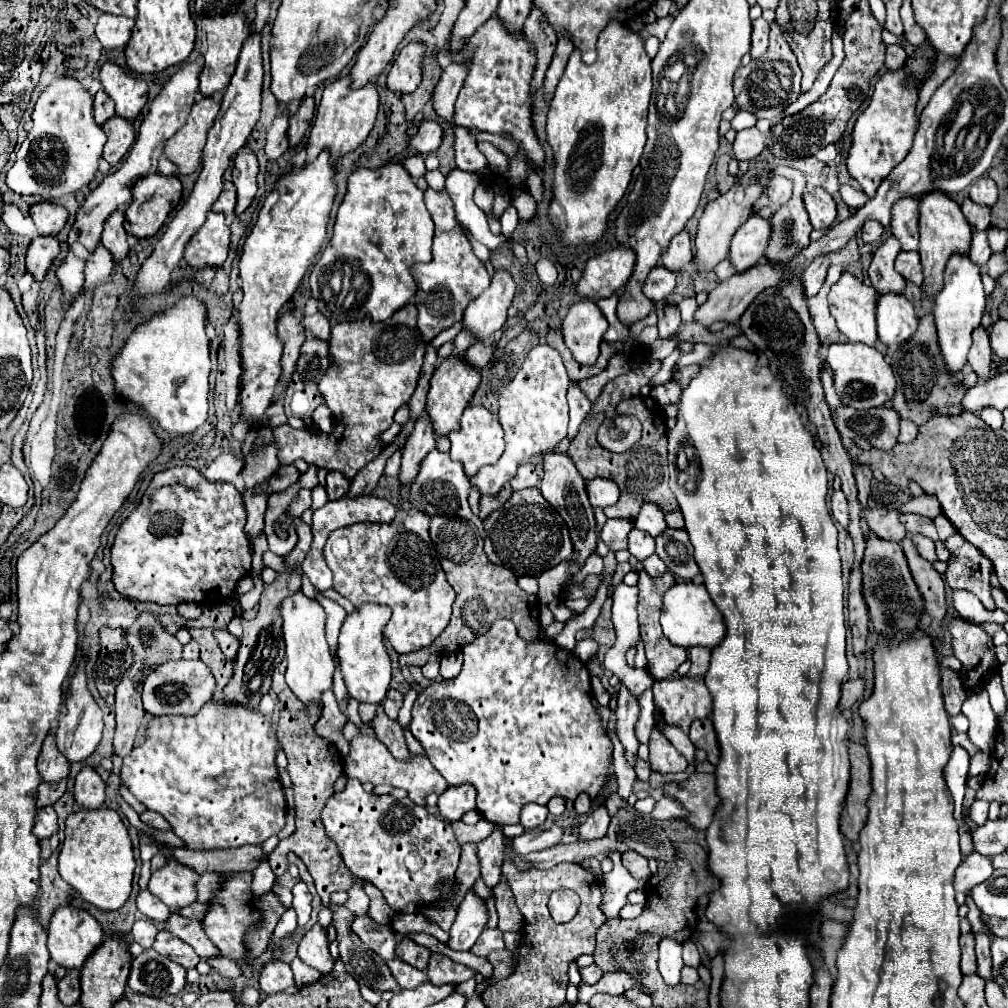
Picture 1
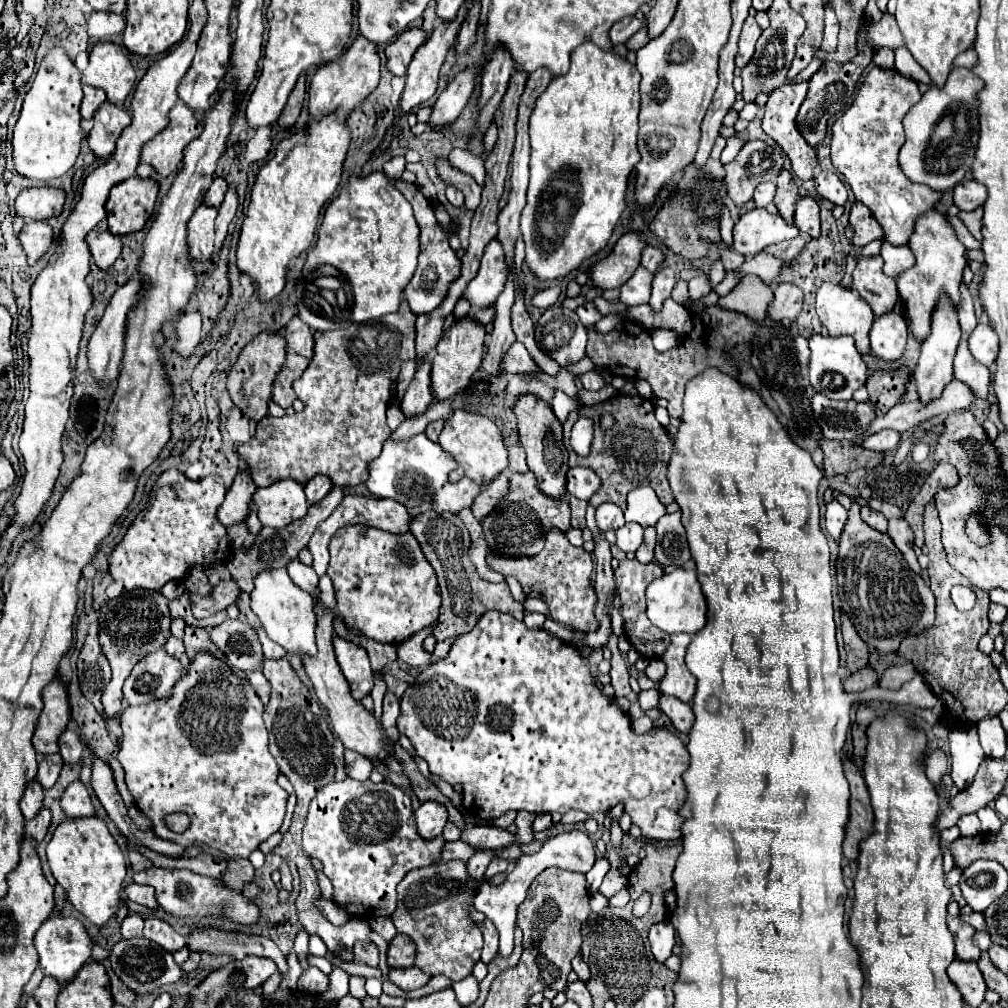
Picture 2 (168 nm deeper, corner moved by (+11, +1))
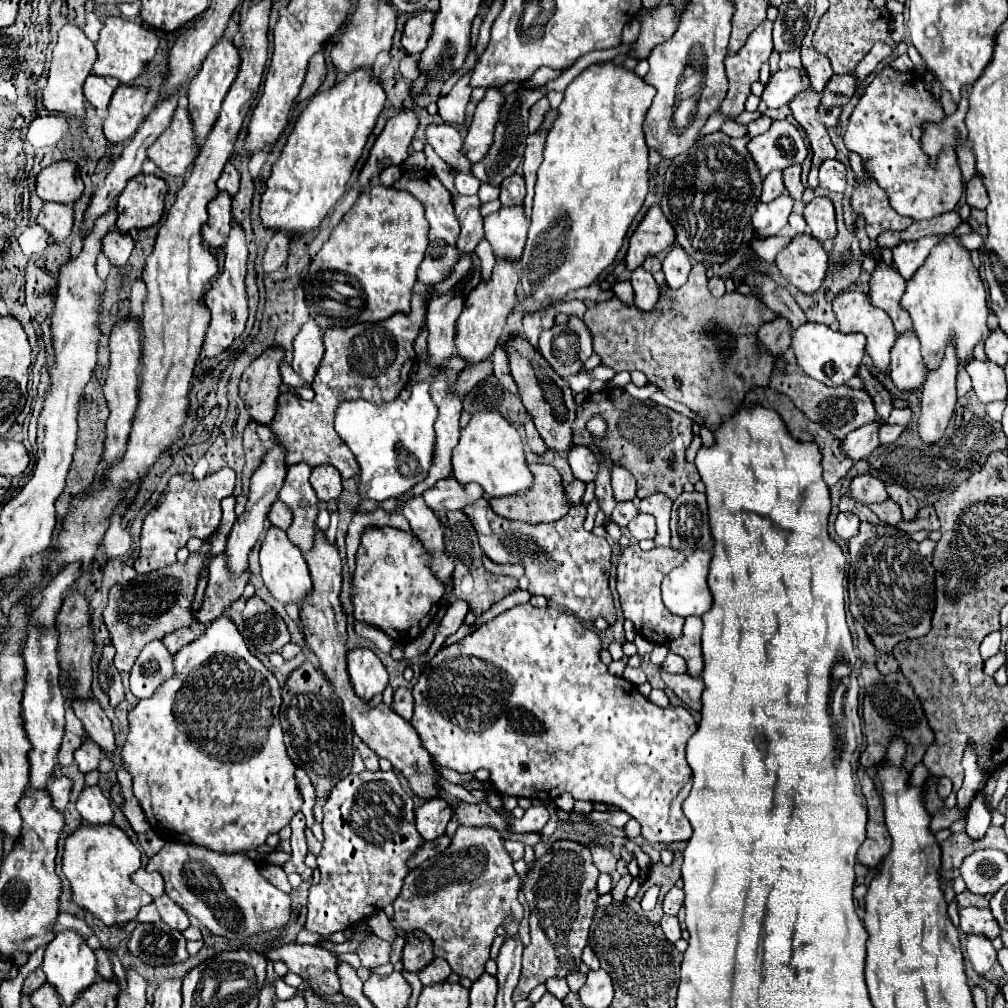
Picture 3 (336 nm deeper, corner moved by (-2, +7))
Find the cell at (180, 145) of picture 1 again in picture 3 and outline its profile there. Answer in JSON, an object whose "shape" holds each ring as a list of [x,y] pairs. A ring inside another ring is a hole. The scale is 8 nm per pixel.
{"shape":[[[177,107],[167,131],[147,149],[147,157],[167,175],[185,175],[197,157],[193,121],[187,107]]]}

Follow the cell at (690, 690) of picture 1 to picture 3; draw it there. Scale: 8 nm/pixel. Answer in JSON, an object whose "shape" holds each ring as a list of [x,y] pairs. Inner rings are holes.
{"shape":[[[687,617],[683,627],[683,637],[669,643],[669,649],[687,661],[687,675],[701,677],[703,657],[701,657],[701,617]]]}

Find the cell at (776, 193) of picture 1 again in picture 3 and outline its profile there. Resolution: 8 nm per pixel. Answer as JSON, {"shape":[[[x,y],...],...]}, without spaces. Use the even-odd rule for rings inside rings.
{"shape":[[[771,171],[769,177],[763,181],[763,195],[761,201],[763,203],[771,203],[775,197],[785,193],[785,185],[783,185],[783,173],[781,171]]]}

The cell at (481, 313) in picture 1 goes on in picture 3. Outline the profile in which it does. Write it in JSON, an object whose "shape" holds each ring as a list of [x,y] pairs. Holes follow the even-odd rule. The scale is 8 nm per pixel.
{"shape":[[[501,207],[497,213],[485,217],[485,239],[491,243],[495,257],[501,261],[519,261],[527,241],[527,227],[523,207]]]}

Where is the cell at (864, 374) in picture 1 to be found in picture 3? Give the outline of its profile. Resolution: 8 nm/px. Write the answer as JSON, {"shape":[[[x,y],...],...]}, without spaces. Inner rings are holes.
{"shape":[[[805,323],[799,329],[793,331],[793,351],[797,357],[797,363],[803,367],[803,371],[825,383],[827,387],[839,387],[839,385],[847,385],[849,379],[857,377],[859,367],[863,363],[865,357],[865,335],[863,333],[841,333],[841,331],[833,331],[827,325],[821,323]]]}

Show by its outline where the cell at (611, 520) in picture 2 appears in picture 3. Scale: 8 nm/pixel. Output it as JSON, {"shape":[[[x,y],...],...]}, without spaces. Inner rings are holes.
{"shape":[[[613,467],[611,487],[613,487],[613,495],[615,495],[617,503],[635,499],[635,479],[631,477],[631,473],[627,473],[627,469]]]}

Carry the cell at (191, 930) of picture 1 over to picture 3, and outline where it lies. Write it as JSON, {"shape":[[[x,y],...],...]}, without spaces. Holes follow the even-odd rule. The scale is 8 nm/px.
{"shape":[[[269,945],[265,957],[271,961],[283,961],[291,973],[303,977],[317,993],[339,993],[339,977],[335,977],[337,959],[319,945]]]}

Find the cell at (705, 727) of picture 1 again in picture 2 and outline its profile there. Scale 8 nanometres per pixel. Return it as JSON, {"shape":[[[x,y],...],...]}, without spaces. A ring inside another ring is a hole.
{"shape":[[[660,695],[660,705],[658,705],[674,723],[674,727],[680,733],[688,733],[694,723],[694,713],[688,703],[682,703],[680,699],[674,699],[670,695]]]}

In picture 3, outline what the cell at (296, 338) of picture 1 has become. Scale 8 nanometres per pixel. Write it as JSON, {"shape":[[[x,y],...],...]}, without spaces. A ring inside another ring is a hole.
{"shape":[[[269,347],[257,357],[243,373],[239,381],[239,395],[253,421],[269,425],[275,415],[275,405],[279,397],[279,363],[285,351],[279,347]]]}

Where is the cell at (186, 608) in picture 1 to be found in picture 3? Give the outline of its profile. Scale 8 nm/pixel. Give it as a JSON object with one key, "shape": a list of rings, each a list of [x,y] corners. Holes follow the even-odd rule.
{"shape":[[[225,553],[217,555],[209,567],[209,585],[207,585],[203,607],[197,615],[197,621],[211,623],[219,615],[223,615],[223,611],[241,597],[249,579],[251,579],[249,569],[243,571],[241,575],[231,573],[227,565],[227,555]]]}

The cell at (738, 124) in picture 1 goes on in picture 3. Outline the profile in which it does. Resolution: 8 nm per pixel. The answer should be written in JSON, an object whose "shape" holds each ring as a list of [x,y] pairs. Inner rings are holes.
{"shape":[[[777,71],[769,79],[761,99],[765,101],[765,105],[769,109],[777,109],[781,105],[787,105],[791,101],[791,95],[805,89],[805,83],[801,77],[803,75],[799,71]]]}

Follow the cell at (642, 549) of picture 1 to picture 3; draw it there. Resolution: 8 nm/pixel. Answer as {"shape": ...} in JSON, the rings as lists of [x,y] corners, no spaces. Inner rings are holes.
{"shape":[[[639,513],[631,523],[629,523],[629,533],[633,539],[653,539],[655,537],[655,519],[647,513]]]}

